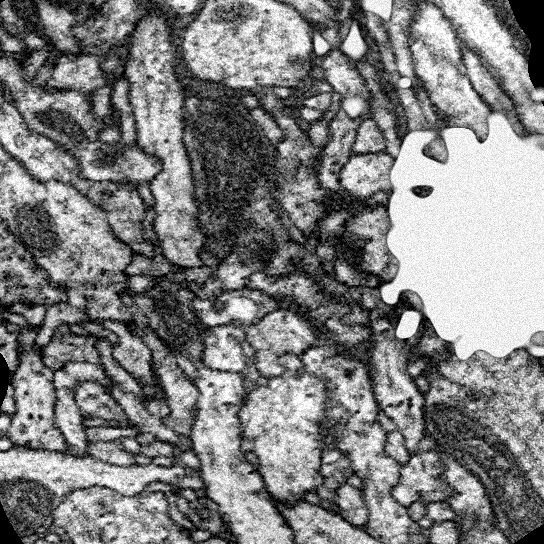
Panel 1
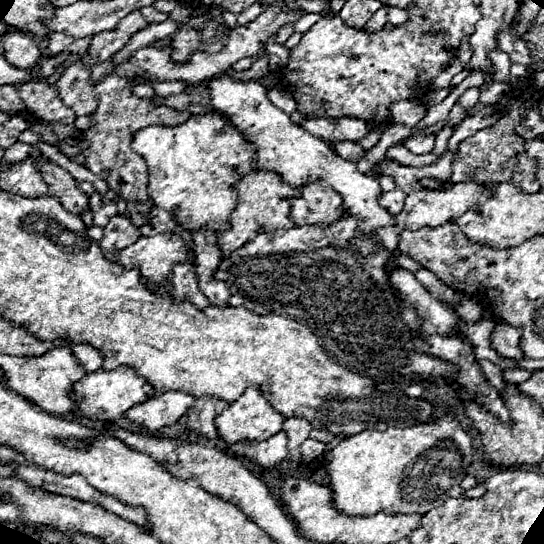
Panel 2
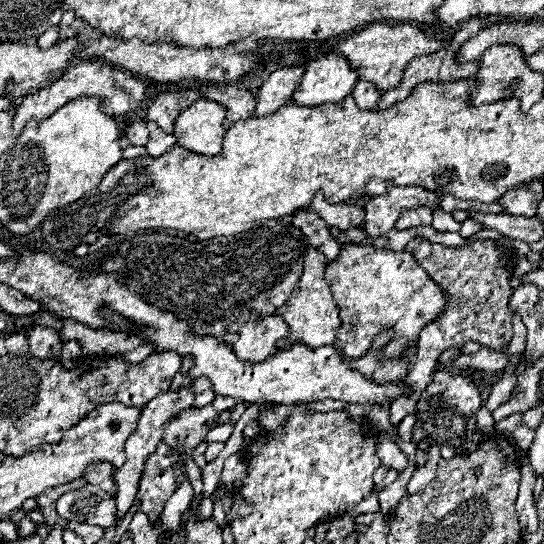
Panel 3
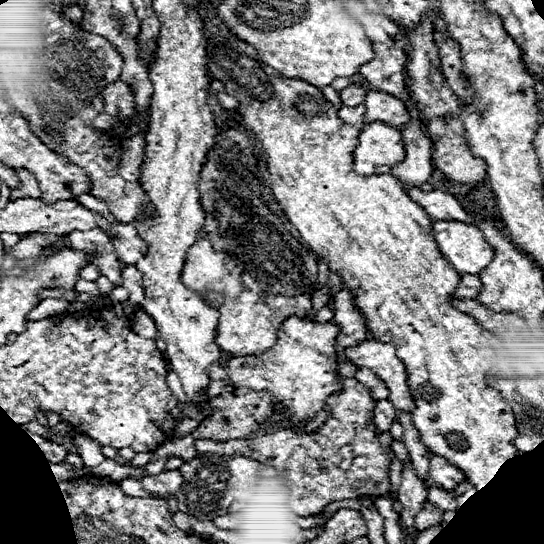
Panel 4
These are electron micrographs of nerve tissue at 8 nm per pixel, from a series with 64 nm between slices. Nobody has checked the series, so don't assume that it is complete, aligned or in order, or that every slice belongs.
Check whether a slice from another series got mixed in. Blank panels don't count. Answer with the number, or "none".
none

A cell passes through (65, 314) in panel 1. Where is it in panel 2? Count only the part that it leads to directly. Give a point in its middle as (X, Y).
(425, 143)

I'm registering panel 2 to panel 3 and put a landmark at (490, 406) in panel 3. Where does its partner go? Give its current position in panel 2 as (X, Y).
(165, 28)

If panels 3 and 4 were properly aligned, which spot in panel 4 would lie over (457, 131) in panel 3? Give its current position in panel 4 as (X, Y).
(473, 389)

